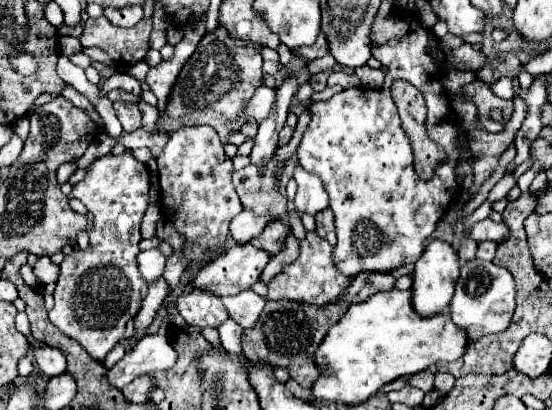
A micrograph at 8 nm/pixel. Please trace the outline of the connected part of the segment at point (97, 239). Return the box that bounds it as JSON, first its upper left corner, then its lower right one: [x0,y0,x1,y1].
[48,150,150,360]

